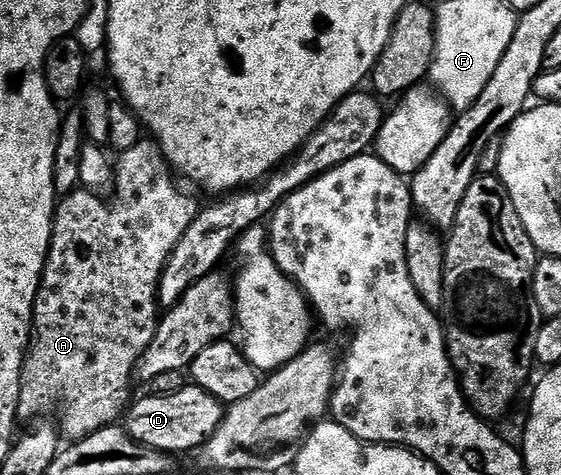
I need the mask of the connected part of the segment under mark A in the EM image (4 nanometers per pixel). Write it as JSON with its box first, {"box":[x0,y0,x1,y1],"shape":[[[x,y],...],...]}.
{"box":[16,138,202,442],"shape":[[[151,138],[140,139],[130,149],[119,153],[118,159],[114,164],[114,191],[110,198],[98,196],[95,192],[77,190],[70,193],[69,196],[63,197],[56,205],[56,213],[52,219],[52,241],[48,247],[46,266],[40,279],[40,289],[36,295],[34,310],[32,311],[32,335],[28,351],[24,354],[24,365],[20,371],[20,397],[16,407],[17,417],[21,421],[32,419],[35,421],[37,418],[47,417],[44,415],[56,408],[57,414],[60,415],[60,420],[58,419],[59,431],[62,433],[63,439],[68,442],[81,440],[98,430],[115,425],[125,415],[130,404],[128,395],[132,392],[132,380],[134,381],[136,365],[139,364],[146,346],[150,346],[150,342],[156,333],[158,323],[156,295],[162,278],[162,270],[167,266],[174,246],[178,246],[178,238],[182,238],[182,234],[186,234],[190,222],[194,222],[194,218],[200,213],[202,207],[201,201],[196,201],[195,194],[197,195],[197,193],[191,187],[181,183],[174,175],[172,167],[168,165],[168,160],[162,154],[160,147],[156,145],[155,140]]]}

